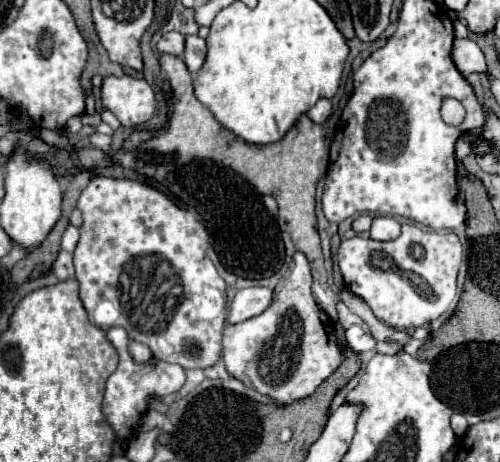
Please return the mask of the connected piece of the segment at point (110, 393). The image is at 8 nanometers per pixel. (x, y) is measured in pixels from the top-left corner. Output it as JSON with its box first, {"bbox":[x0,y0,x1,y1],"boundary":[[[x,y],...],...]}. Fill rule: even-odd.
{"bbox":[103,328,185,438],"boundary":[[[109,328],[107,340],[119,352],[119,366],[107,380],[107,390],[105,390],[105,398],[103,398],[103,414],[117,436],[131,438],[131,436],[135,436],[135,432],[139,428],[141,414],[145,412],[145,406],[147,406],[147,398],[149,396],[165,398],[165,396],[175,394],[185,384],[185,370],[177,364],[167,364],[161,360],[157,360],[157,366],[133,362],[133,358],[127,352],[127,332],[121,328]]]}

